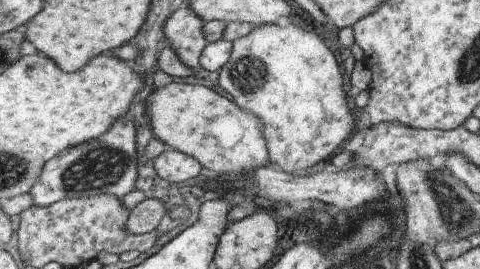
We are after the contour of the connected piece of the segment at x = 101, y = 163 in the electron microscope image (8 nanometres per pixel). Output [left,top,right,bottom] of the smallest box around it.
[29,120,137,206]

